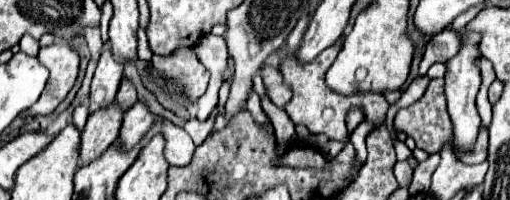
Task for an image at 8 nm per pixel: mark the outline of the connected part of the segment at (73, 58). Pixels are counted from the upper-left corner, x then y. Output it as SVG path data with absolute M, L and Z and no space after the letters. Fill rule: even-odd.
M57 41L49 47L41 47L37 59L51 71L51 75L37 105L33 109L27 109L23 117L53 113L71 91L79 71L79 55L69 47L67 41Z

